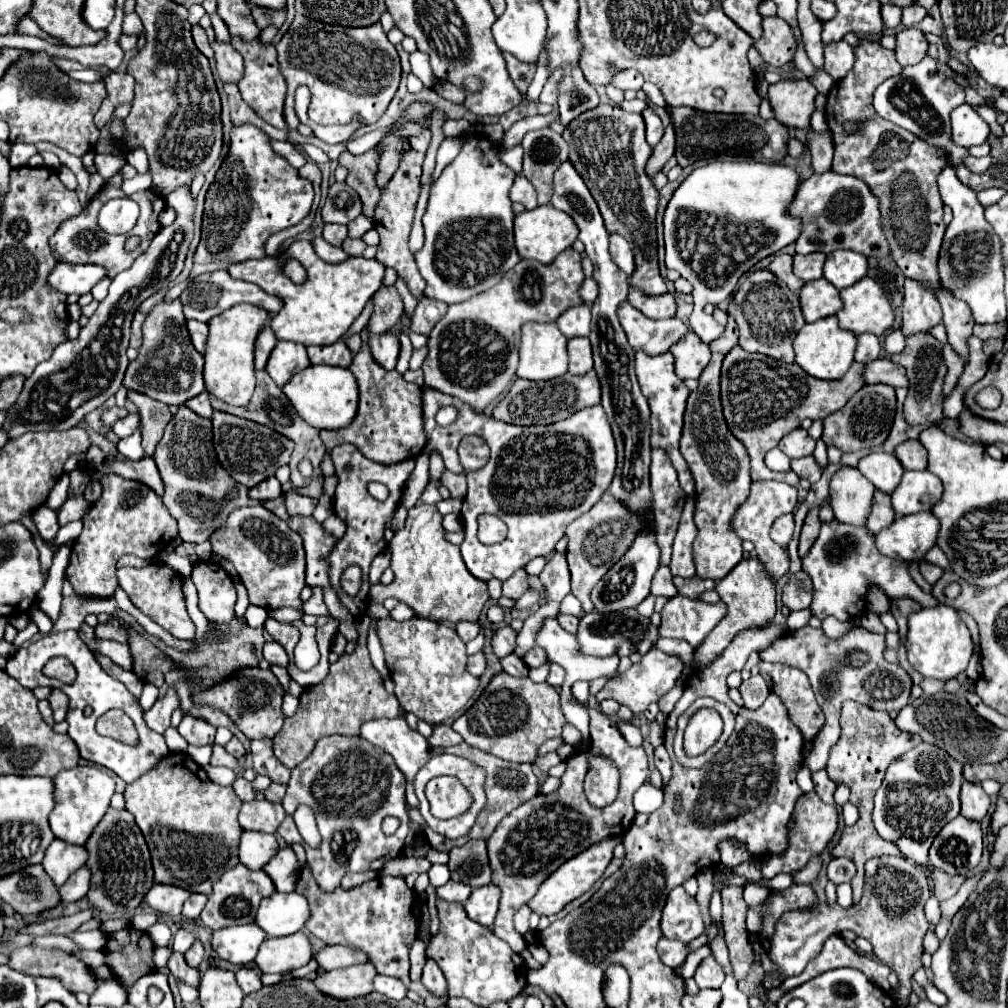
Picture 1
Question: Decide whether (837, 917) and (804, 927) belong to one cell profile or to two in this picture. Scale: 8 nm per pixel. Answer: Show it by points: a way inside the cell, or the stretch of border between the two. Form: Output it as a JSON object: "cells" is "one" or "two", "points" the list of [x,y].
{"cells":"one","points":[[820,924]]}

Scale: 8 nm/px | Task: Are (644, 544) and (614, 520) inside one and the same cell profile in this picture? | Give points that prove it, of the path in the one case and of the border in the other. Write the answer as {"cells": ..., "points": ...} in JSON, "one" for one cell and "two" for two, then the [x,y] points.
{"cells":"two","points":[[592,604],[591,593],[594,586],[605,577],[608,570],[620,558],[624,557],[624,554],[633,546],[634,540],[644,530],[652,529]]}

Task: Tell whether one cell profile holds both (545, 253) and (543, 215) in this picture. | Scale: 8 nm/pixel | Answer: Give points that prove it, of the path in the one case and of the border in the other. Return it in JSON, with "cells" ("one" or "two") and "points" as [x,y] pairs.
{"cells":"one","points":[[543,234]]}

